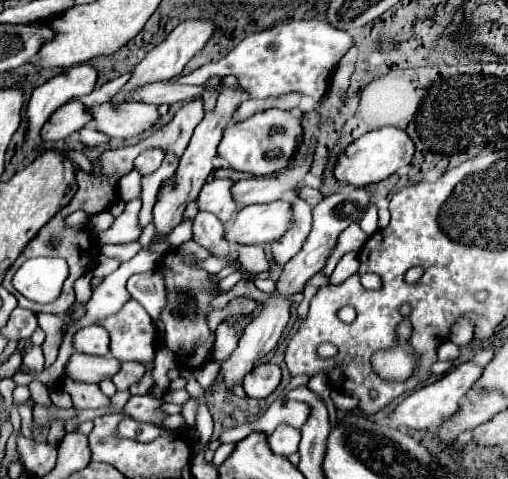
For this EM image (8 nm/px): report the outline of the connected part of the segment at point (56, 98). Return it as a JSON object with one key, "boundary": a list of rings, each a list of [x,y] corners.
{"boundary":[[[75,65],[69,71],[49,79],[45,85],[37,87],[27,105],[27,139],[33,141],[33,147],[27,155],[27,161],[37,157],[37,149],[41,141],[41,127],[47,119],[65,103],[75,97],[89,95],[95,87],[97,71],[91,65]]]}

